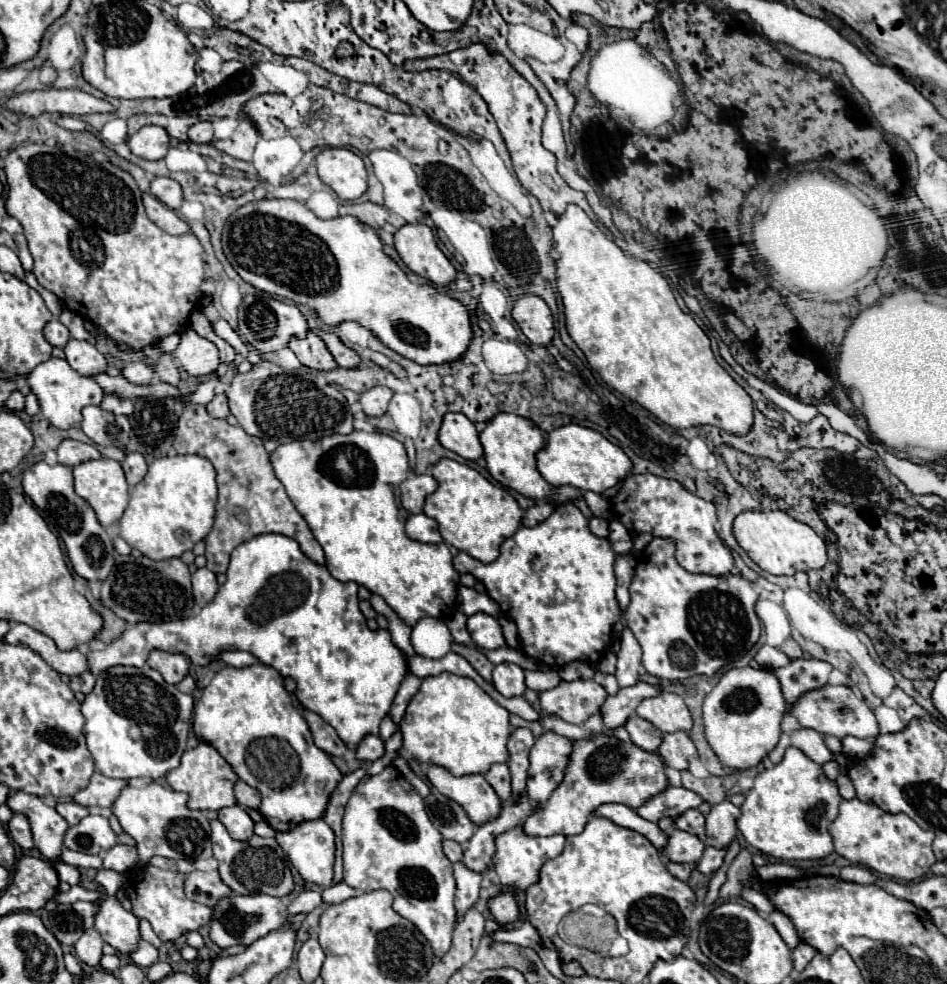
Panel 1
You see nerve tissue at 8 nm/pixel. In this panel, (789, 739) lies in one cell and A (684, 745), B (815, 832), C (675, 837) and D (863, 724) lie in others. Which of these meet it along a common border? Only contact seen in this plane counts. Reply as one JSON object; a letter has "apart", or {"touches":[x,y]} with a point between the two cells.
{"A":"apart","B":{"touches":[801,752]},"C":"apart","D":{"touches":[813,730]}}

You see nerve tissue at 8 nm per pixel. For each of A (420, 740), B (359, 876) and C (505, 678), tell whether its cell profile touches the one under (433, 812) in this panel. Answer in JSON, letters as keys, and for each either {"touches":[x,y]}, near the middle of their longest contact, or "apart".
{"A":"apart","B":{"touches":[431,821]},"C":"apart"}

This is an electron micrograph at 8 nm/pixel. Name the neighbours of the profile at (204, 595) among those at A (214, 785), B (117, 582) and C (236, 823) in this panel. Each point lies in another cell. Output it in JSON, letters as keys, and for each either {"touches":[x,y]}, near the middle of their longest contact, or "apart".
{"A":"apart","B":{"touches":[191,591]},"C":"apart"}

